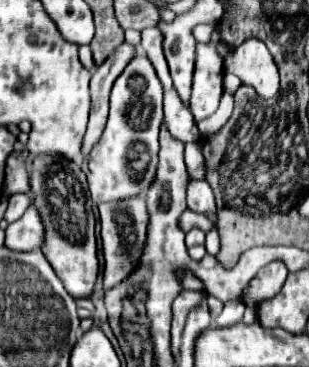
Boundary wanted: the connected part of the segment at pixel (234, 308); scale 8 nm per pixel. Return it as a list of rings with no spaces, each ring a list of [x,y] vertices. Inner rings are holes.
[[[240,300],[226,302],[222,314],[218,314],[218,316],[214,318],[212,326],[216,326],[216,328],[222,328],[222,326],[234,326],[234,324],[238,324],[238,322],[242,320],[244,310],[246,310],[246,306],[242,306]]]

